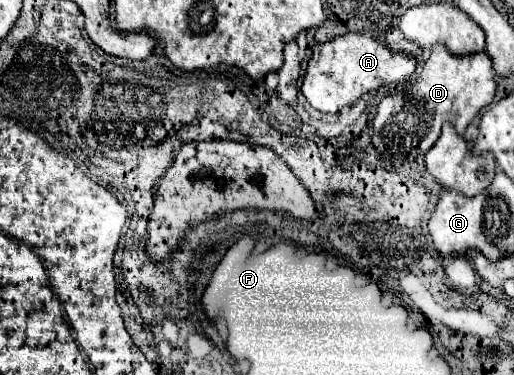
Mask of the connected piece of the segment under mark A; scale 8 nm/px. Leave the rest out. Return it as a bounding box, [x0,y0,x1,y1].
[301,34,415,114]

